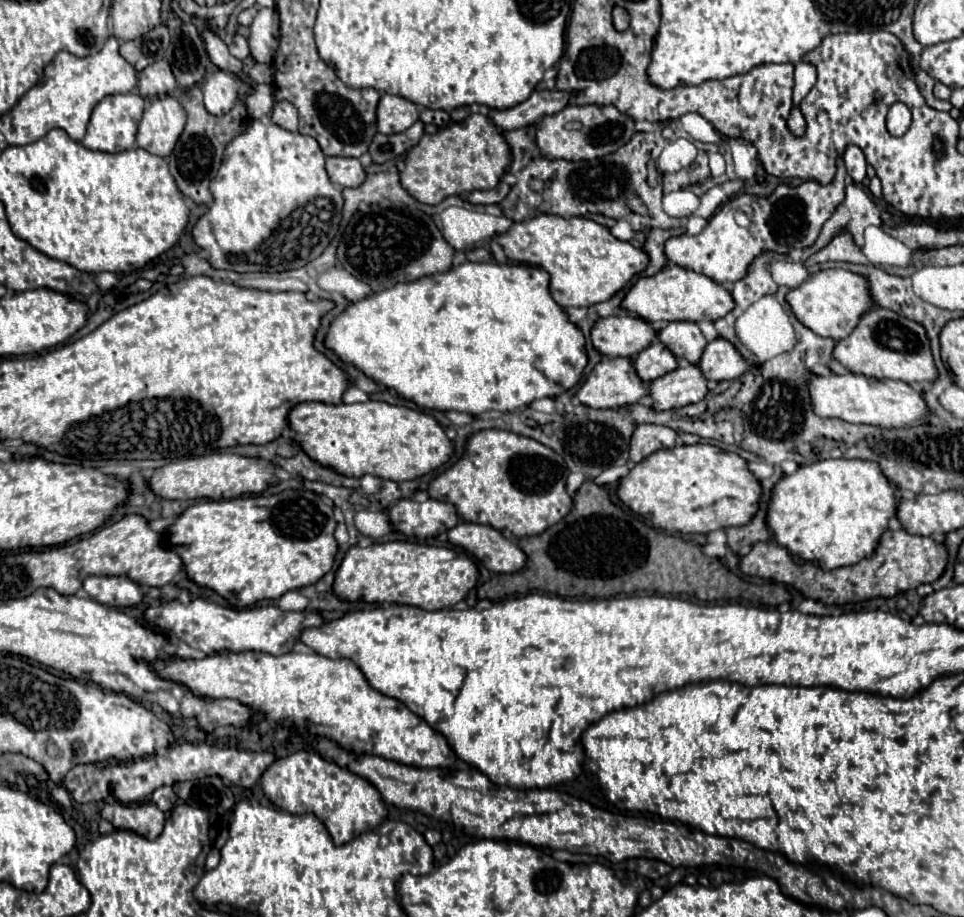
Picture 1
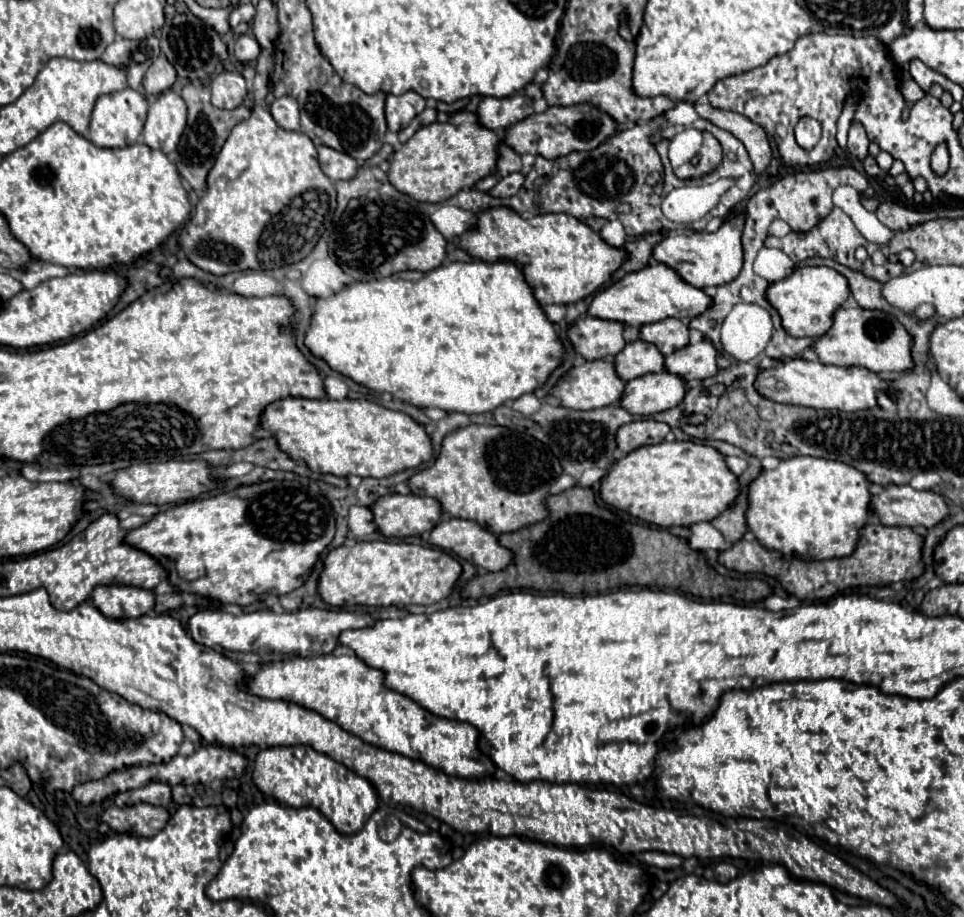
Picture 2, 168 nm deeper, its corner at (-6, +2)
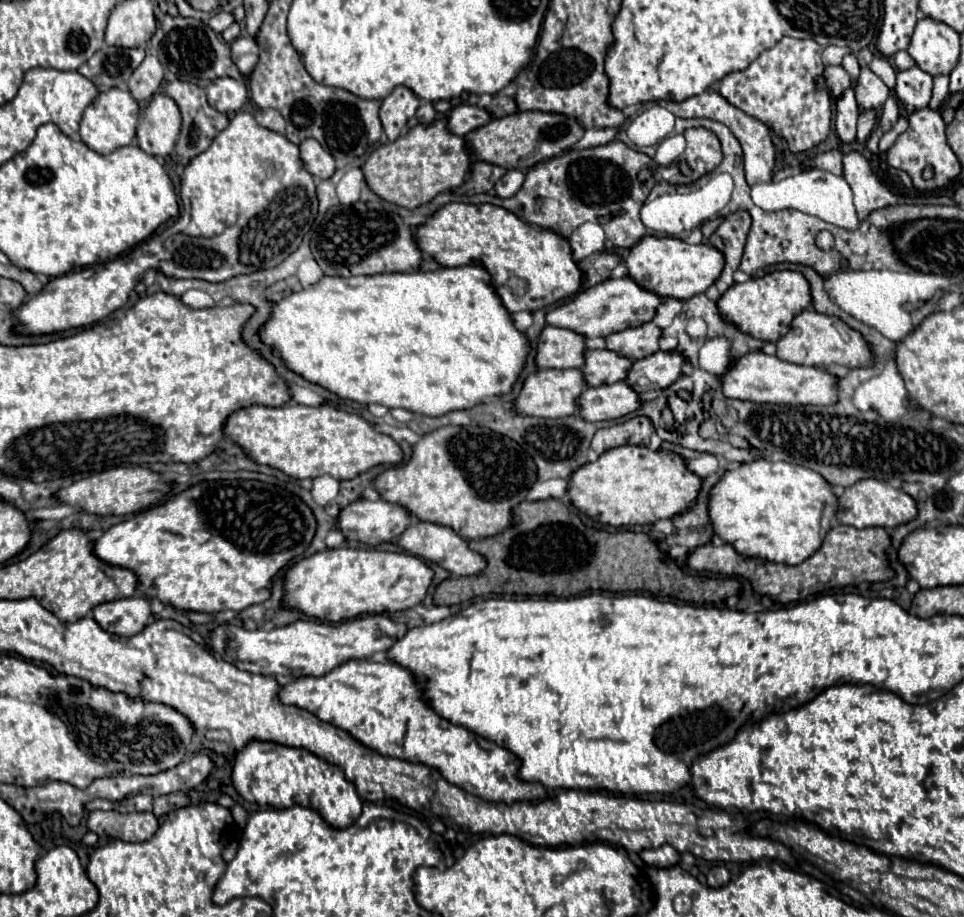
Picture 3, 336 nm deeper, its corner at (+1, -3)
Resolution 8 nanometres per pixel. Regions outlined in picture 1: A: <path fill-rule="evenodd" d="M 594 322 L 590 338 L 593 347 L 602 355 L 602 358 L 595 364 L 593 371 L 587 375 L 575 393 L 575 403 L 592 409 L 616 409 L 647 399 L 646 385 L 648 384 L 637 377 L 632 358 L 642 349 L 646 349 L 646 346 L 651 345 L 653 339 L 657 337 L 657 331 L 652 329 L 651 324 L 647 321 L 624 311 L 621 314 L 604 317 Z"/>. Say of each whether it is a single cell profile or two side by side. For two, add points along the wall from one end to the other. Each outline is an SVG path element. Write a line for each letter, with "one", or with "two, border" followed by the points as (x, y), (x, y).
A: two, border (602, 356), (627, 356), (631, 358)

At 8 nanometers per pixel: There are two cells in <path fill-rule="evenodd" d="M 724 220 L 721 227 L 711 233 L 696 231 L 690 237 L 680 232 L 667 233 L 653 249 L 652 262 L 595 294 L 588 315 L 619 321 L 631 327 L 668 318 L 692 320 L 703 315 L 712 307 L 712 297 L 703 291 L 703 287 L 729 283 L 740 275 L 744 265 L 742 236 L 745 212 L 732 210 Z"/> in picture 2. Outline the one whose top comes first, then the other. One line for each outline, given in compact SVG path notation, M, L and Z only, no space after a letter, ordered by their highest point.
M732 210L724 220L721 227L711 233L696 231L690 237L680 232L667 233L653 249L652 260L672 267L684 282L690 283L693 287L703 289L729 283L740 275L744 265L742 236L745 212Z
M652 261L640 271L628 273L616 283L606 285L599 290L589 305L588 315L637 327L668 318L692 320L698 315L703 315L703 312L711 307L712 297L703 289L684 282L679 273L665 263Z

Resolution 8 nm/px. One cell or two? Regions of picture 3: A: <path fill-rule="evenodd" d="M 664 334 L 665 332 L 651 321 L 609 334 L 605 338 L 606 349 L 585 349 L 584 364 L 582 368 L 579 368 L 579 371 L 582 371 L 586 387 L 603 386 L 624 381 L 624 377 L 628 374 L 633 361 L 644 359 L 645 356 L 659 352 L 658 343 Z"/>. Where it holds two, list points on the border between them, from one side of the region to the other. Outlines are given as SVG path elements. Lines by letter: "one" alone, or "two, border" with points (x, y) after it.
A: two, border (606, 349), (610, 349), (618, 355), (633, 360)

